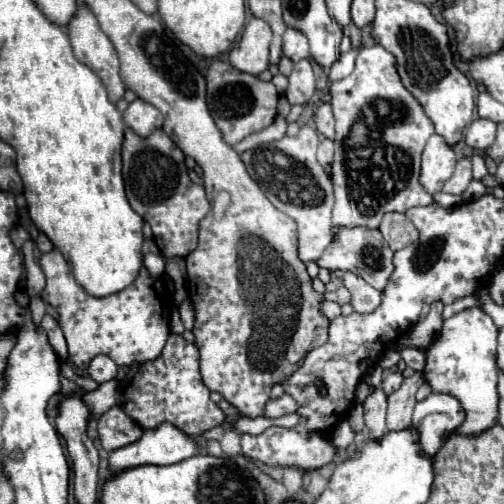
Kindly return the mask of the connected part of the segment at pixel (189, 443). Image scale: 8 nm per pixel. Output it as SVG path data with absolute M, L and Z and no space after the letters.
M166 422L154 430L146 430L140 440L110 452L108 464L110 472L116 474L144 464L156 464L156 466L176 464L194 454L198 454L196 440L188 438L176 426Z

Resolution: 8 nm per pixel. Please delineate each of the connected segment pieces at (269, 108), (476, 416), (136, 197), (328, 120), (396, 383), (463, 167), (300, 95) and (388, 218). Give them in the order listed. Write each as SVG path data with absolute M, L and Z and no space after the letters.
M216 60L210 64L206 74L208 84L208 108L210 114L222 132L224 140L234 146L236 142L244 140L246 136L264 130L272 124L276 116L276 104L278 104L278 90L272 82L264 82L252 74L236 70L230 62Z
M468 308L452 318L444 320L444 328L434 344L426 350L426 368L424 380L432 388L432 392L444 392L456 396L460 400L460 408L464 408L464 424L456 428L452 434L462 436L478 436L492 428L498 422L498 366L496 366L496 348L498 348L498 328L492 318L480 308Z
M126 130L122 162L128 202L152 226L154 240L164 258L186 258L198 244L198 224L210 212L210 202L204 186L188 178L182 150L162 130L152 132L148 138Z
M320 104L320 108L316 110L314 118L316 118L318 132L328 136L328 138L334 138L334 114L332 114L332 106L330 104Z
M390 372L384 380L382 380L382 390L386 396L390 396L396 388L400 388L402 384L402 374L400 372Z
M462 156L456 164L456 170L452 174L452 178L444 184L444 192L450 194L462 194L466 190L466 186L472 180L472 162L468 156Z
M300 60L294 64L294 70L288 78L286 98L290 104L306 104L316 92L316 78L308 60Z
M388 212L388 214L382 218L380 232L382 232L384 240L388 242L388 246L390 246L394 252L418 240L416 226L414 226L404 214L398 214L398 212Z

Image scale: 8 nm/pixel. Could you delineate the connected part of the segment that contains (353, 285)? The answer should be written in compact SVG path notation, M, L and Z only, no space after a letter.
M344 272L342 274L342 284L350 290L350 294L352 294L350 304L354 306L356 312L362 312L362 314L372 312L380 304L382 294L378 290L374 290L370 284L366 284L360 276L356 276L352 272Z

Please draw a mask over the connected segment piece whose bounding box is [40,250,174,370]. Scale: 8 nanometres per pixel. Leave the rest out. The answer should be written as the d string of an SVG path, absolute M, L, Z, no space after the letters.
M60 250L42 254L40 268L46 276L42 300L58 312L58 324L66 336L70 362L74 366L86 370L90 360L98 354L110 356L118 366L148 362L160 356L170 334L170 310L174 310L174 298L168 298L170 292L164 278L152 278L148 270L142 268L138 278L122 292L106 298L94 298L74 280L74 274L68 270L68 262Z

